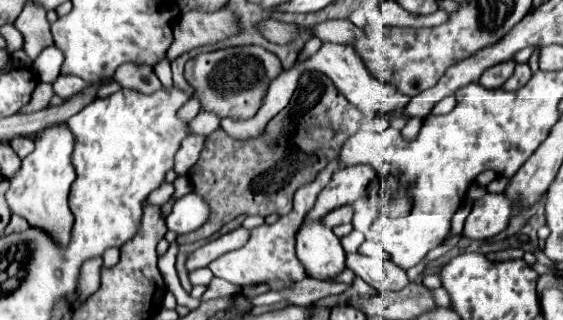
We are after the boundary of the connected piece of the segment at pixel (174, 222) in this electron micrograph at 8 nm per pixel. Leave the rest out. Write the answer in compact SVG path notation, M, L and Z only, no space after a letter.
M188 193L174 203L172 213L166 217L166 225L170 231L180 235L198 229L206 219L208 219L208 207L204 205L204 199L196 193Z

